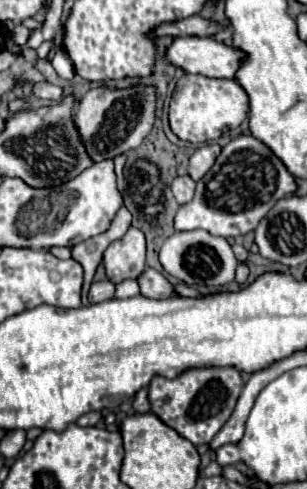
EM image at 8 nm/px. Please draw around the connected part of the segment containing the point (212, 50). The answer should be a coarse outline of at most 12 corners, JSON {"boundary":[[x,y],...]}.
{"boundary":[[178,37],[168,59],[186,73],[234,79],[246,53],[212,37]]}

